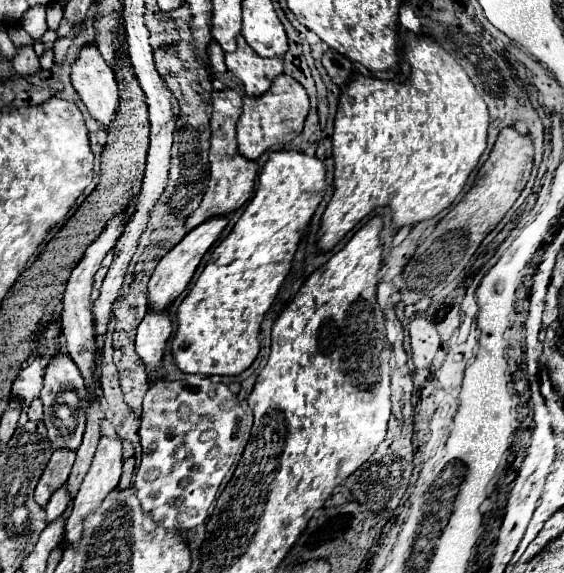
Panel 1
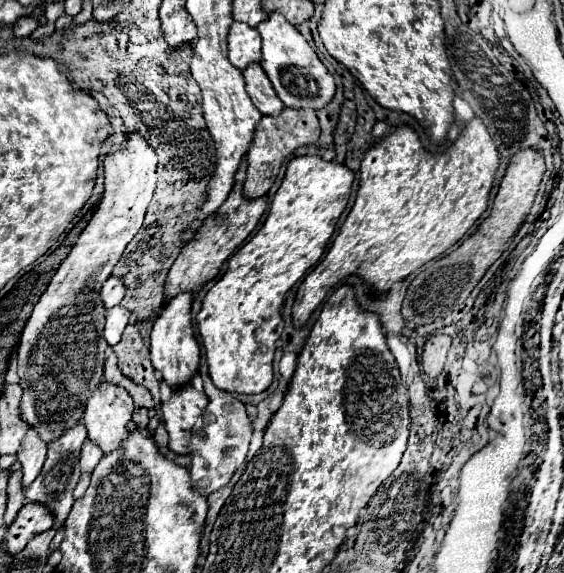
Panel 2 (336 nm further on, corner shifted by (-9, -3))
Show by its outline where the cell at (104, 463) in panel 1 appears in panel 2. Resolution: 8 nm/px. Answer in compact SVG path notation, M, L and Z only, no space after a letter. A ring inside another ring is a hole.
M105 381L89 397L83 423L87 427L89 439L97 447L101 447L105 455L117 451L121 443L125 443L129 435L127 425L131 423L133 409L135 405L131 395L123 387Z

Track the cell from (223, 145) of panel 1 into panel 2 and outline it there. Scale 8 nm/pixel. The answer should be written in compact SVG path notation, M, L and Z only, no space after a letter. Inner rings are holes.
M243 157L241 167L235 175L235 185L233 185L231 193L227 195L227 201L213 215L209 215L209 219L205 219L205 223L197 229L197 235L181 249L179 257L175 259L175 263L167 275L167 283L165 283L167 299L171 299L173 295L177 295L181 291L191 291L193 287L211 281L219 273L223 261L227 257L231 257L237 251L237 247L249 237L249 233L257 227L257 223L267 207L267 197L263 195L257 199L245 199L243 197L245 177L247 177L247 159Z

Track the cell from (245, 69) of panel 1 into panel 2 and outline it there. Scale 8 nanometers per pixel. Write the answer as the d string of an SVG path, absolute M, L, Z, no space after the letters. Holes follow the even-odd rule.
M251 63L243 71L245 83L247 83L247 93L251 101L257 105L257 109L263 115L279 115L281 109L285 107L281 99L277 99L277 93L273 91L273 85L269 83L269 77L265 77L265 71L261 71L259 63Z

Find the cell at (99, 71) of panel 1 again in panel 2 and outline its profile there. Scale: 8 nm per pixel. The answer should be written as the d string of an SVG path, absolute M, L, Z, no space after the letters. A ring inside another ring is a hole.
M131 131L125 135L125 141L117 147L117 151L113 153L107 153L105 155L105 193L103 193L103 199L97 207L97 211L93 213L89 225L83 229L83 233L79 235L77 243L73 245L71 253L67 255L67 259L59 265L57 273L53 275L51 283L47 285L45 293L41 295L41 299L37 301L37 305L33 307L33 313L25 325L25 331L21 335L21 341L19 341L19 349L17 349L17 361L19 361L19 385L23 387L23 399L21 399L21 417L41 435L43 441L51 443L53 439L57 439L57 435L61 435L61 431L65 431L65 427L71 427L73 423L77 423L81 417L83 417L83 411L85 411L85 403L89 399L89 395L97 389L97 385L101 383L101 377L103 377L103 363L105 363L105 349L107 349L107 341L103 339L103 325L105 325L105 307L103 307L103 301L101 301L101 287L103 283L107 281L107 277L111 275L113 267L117 265L117 261L121 259L127 243L135 237L135 233L141 229L143 225L143 219L145 219L145 211L147 211L147 205L151 201L151 195L155 191L155 183L157 183L157 153L155 149L149 145L149 141L139 133L139 131Z

